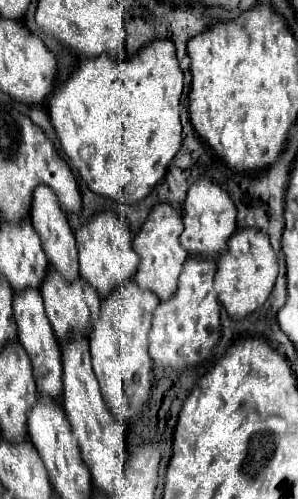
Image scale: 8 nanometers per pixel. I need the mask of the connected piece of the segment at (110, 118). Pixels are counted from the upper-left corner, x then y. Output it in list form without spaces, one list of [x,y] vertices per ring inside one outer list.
[[[155,39],[131,58],[113,60],[101,55],[95,59],[81,59],[69,73],[67,81],[53,89],[47,111],[65,155],[75,165],[87,187],[97,195],[135,203],[149,195],[149,191],[163,179],[169,161],[179,151],[181,91],[183,73],[175,57],[175,47],[169,39]]]

